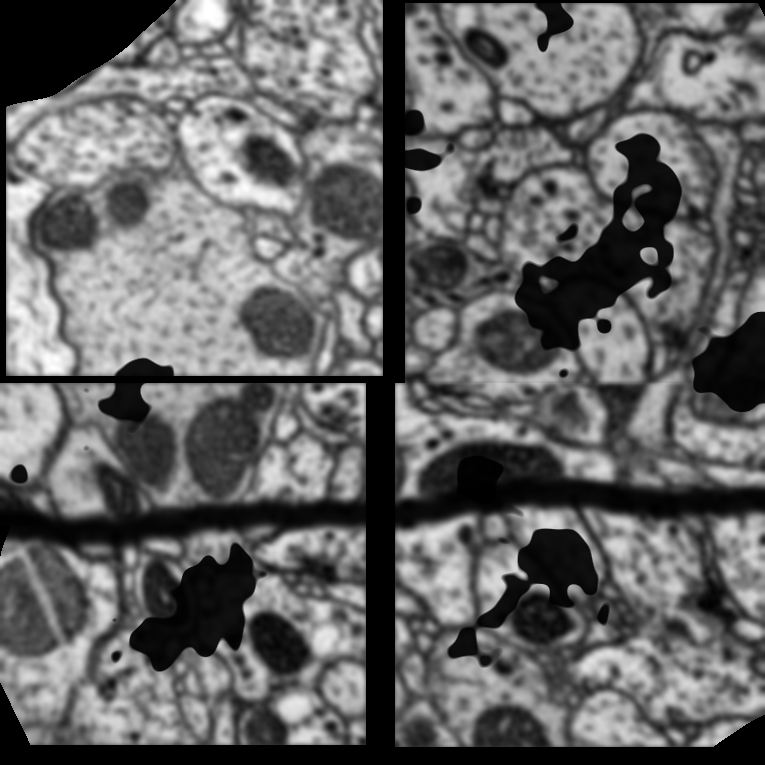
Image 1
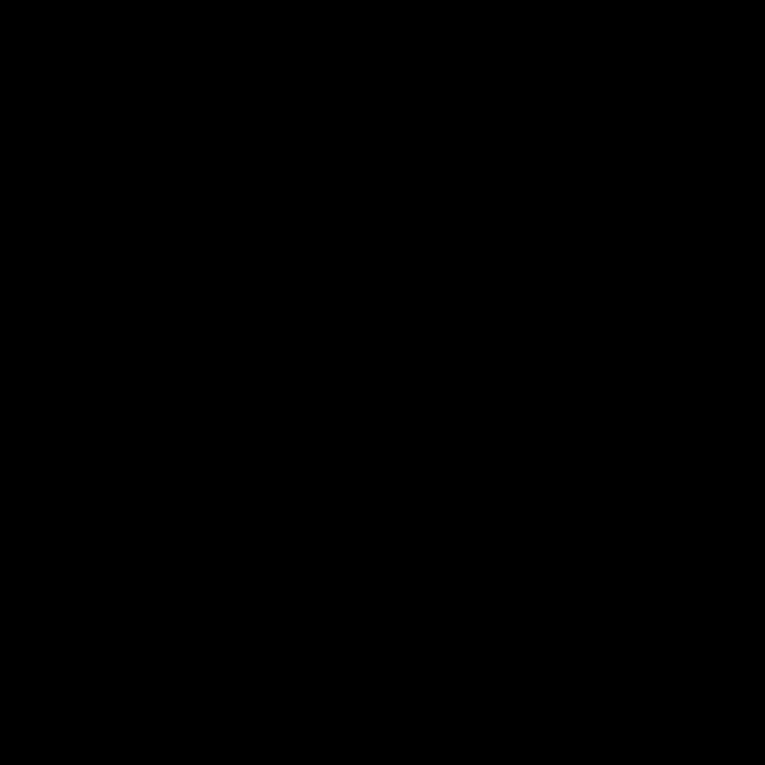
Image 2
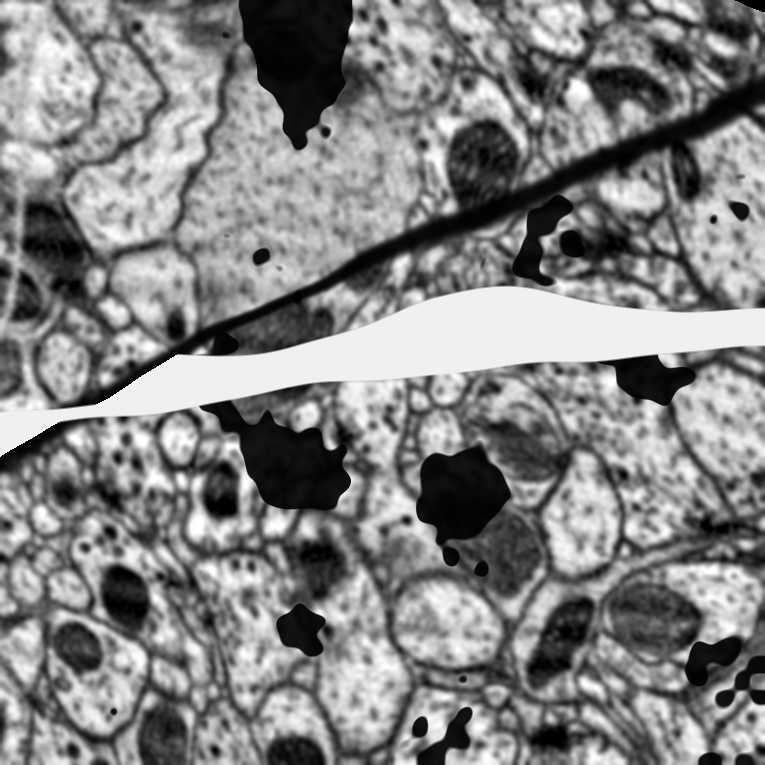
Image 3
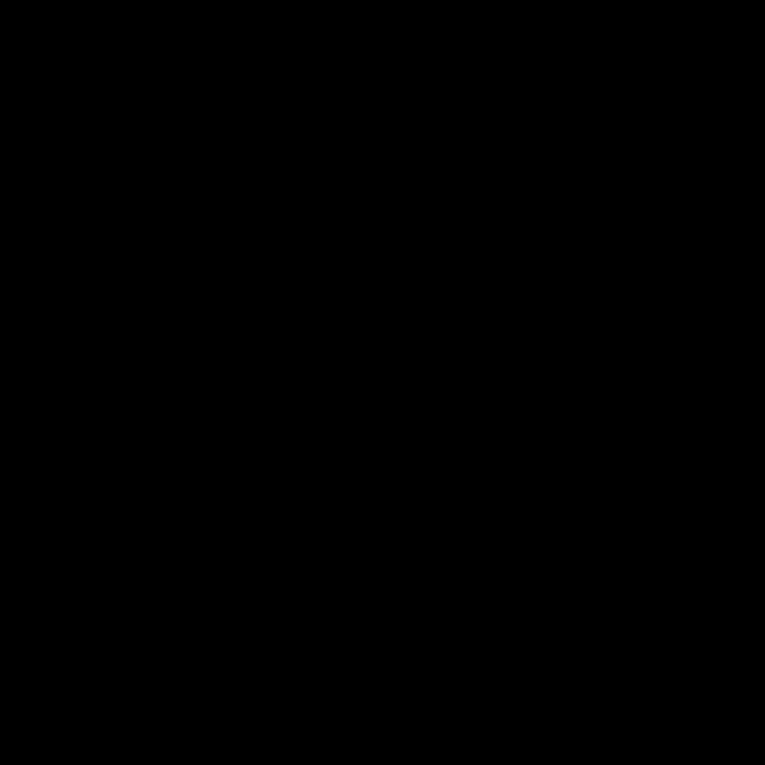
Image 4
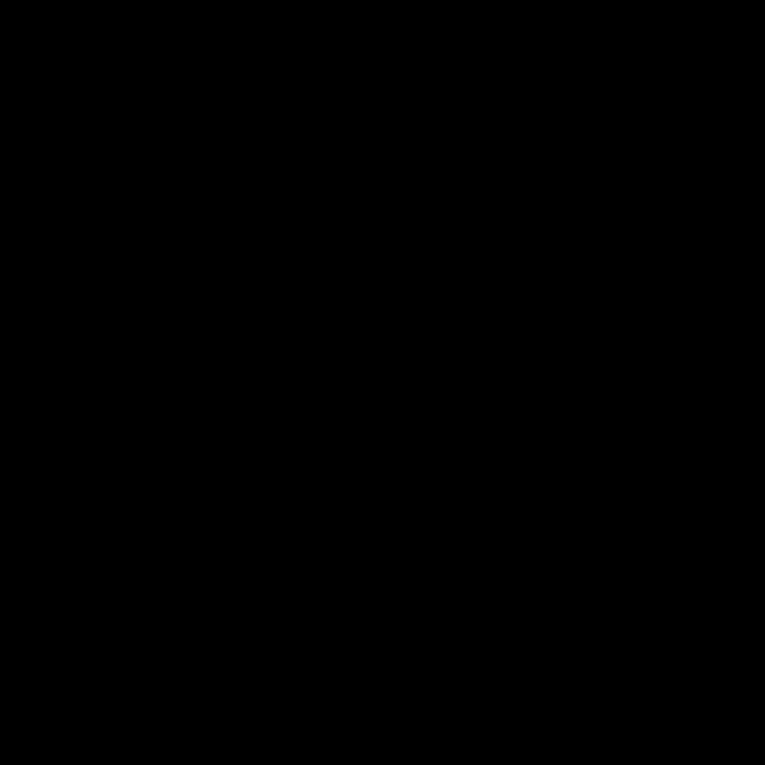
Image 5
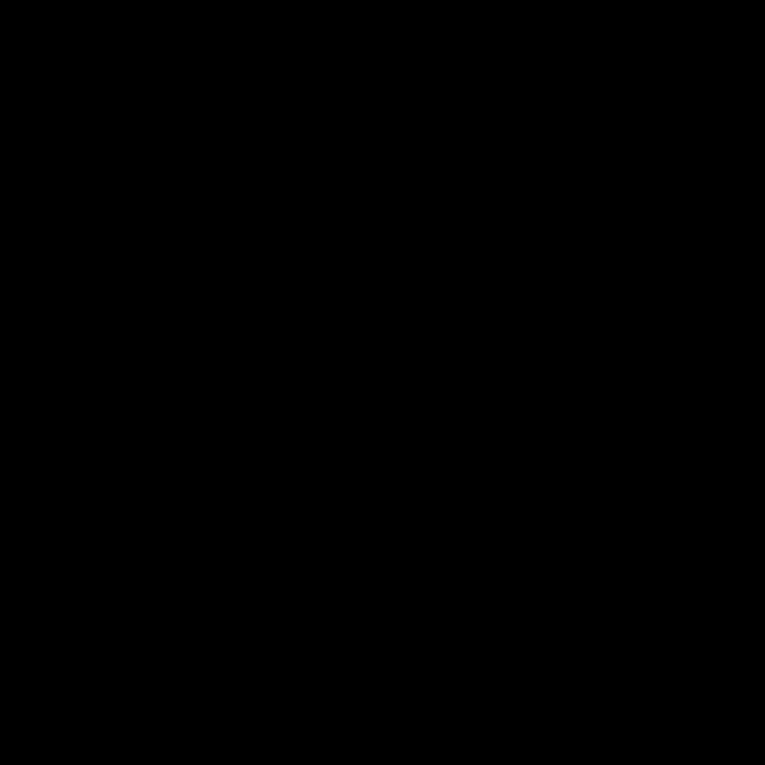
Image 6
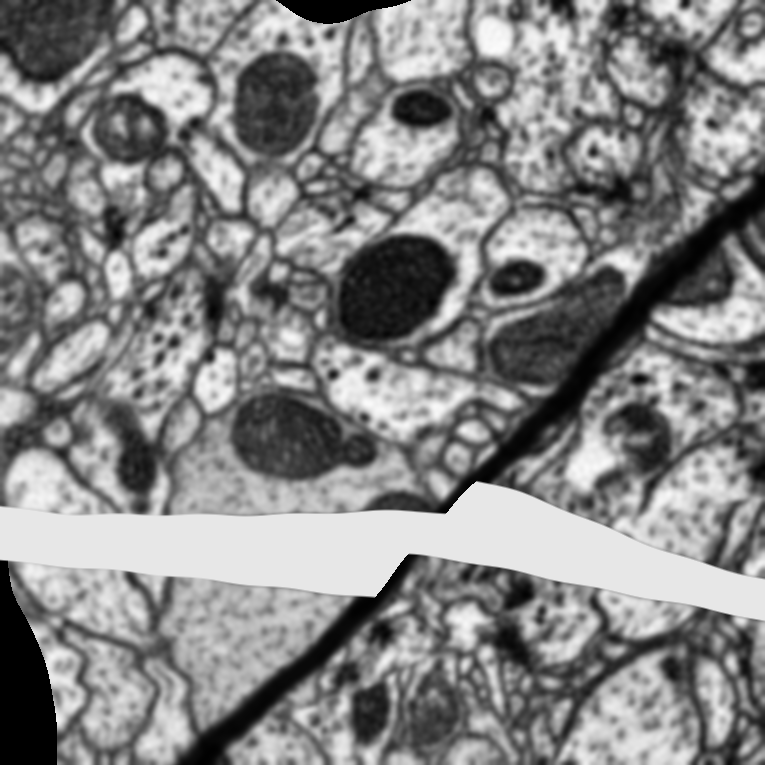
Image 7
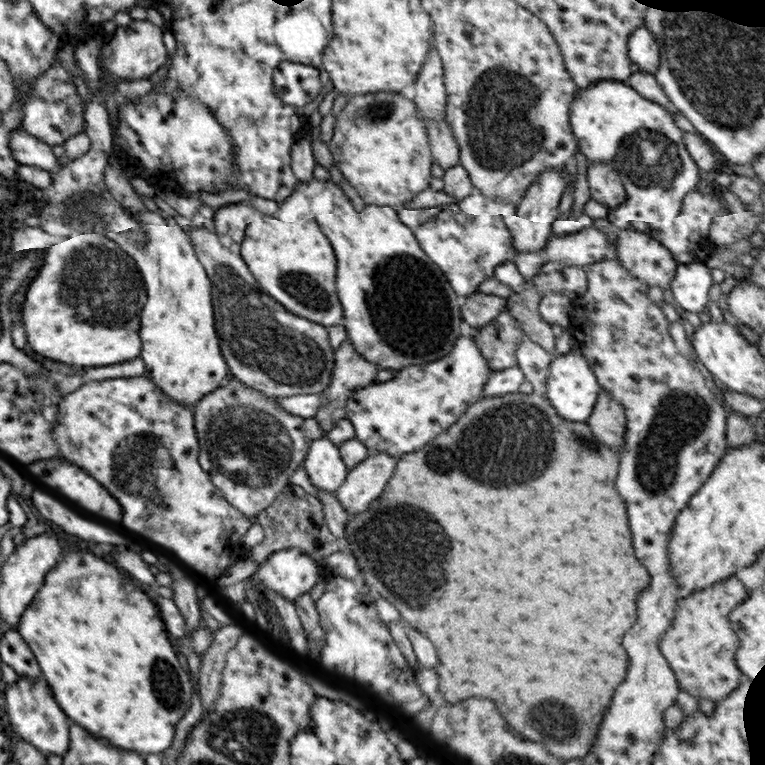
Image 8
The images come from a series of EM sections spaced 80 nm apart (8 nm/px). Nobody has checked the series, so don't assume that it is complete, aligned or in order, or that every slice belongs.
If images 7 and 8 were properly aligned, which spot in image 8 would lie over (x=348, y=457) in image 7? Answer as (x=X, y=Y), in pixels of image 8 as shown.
(x=451, y=466)

